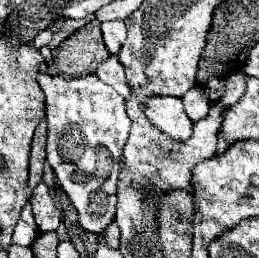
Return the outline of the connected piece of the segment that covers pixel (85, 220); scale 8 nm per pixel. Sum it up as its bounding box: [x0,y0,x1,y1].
[37,75,131,233]

